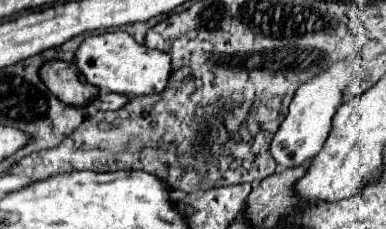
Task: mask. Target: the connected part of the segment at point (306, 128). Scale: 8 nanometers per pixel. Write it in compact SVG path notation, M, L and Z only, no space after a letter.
M339 61L329 71L321 73L319 77L315 77L309 83L299 87L299 91L293 97L293 103L289 105L289 115L285 117L285 121L277 129L275 137L271 139L271 155L281 167L285 167L285 169L301 167L321 151L321 147L329 135L329 129L331 129L331 119L333 119L337 107L343 103L341 95L351 79L351 71L353 69L351 69L349 61Z

